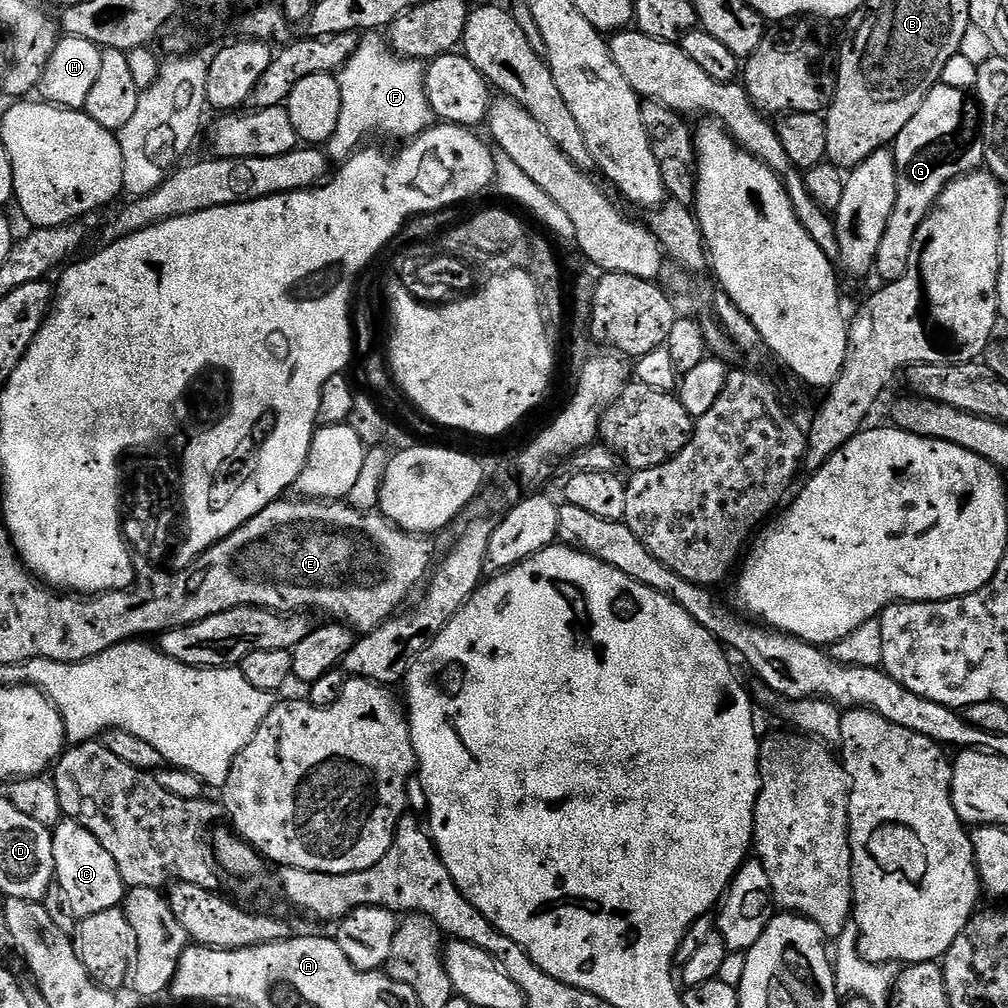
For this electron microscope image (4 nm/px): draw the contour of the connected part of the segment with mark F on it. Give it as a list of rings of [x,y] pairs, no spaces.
[[[361,35],[359,46],[338,73],[342,90],[342,114],[326,145],[329,161],[348,160],[360,151],[367,141],[364,139],[375,132],[381,132],[384,136],[397,136],[400,142],[407,142],[433,127],[432,107],[424,89],[424,70],[425,65],[421,61],[405,60],[396,55],[383,35]]]

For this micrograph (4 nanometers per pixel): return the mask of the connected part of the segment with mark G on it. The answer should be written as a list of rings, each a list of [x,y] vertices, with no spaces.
[[[935,84],[922,106],[918,106],[914,118],[902,126],[902,134],[898,134],[890,151],[896,163],[896,201],[886,234],[882,234],[882,242],[878,242],[874,269],[875,275],[880,275],[884,282],[906,274],[914,234],[928,217],[942,190],[959,176],[967,176],[984,164],[982,113],[977,101],[967,91]]]

